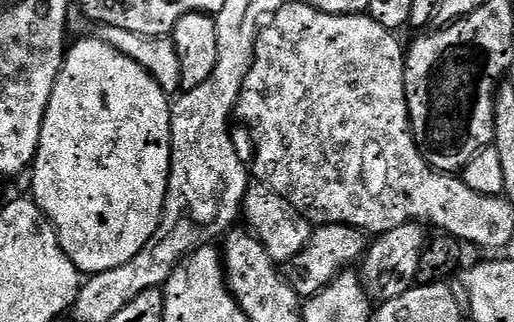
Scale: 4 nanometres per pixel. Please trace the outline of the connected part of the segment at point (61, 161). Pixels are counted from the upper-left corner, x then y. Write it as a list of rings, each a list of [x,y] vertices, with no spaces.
[[[101,36],[86,37],[69,46],[65,57],[62,58],[62,69],[58,72],[58,78],[52,91],[52,99],[46,108],[44,123],[40,131],[40,143],[38,154],[34,157],[32,174],[34,173],[34,193],[32,199],[46,213],[46,218],[54,224],[54,230],[58,236],[60,247],[68,255],[68,259],[83,274],[91,275],[110,268],[120,267],[126,264],[154,237],[158,225],[162,221],[162,209],[166,206],[166,188],[170,178],[170,115],[172,112],[172,101],[168,94],[162,90],[160,83],[140,67],[128,55],[116,51]]]

